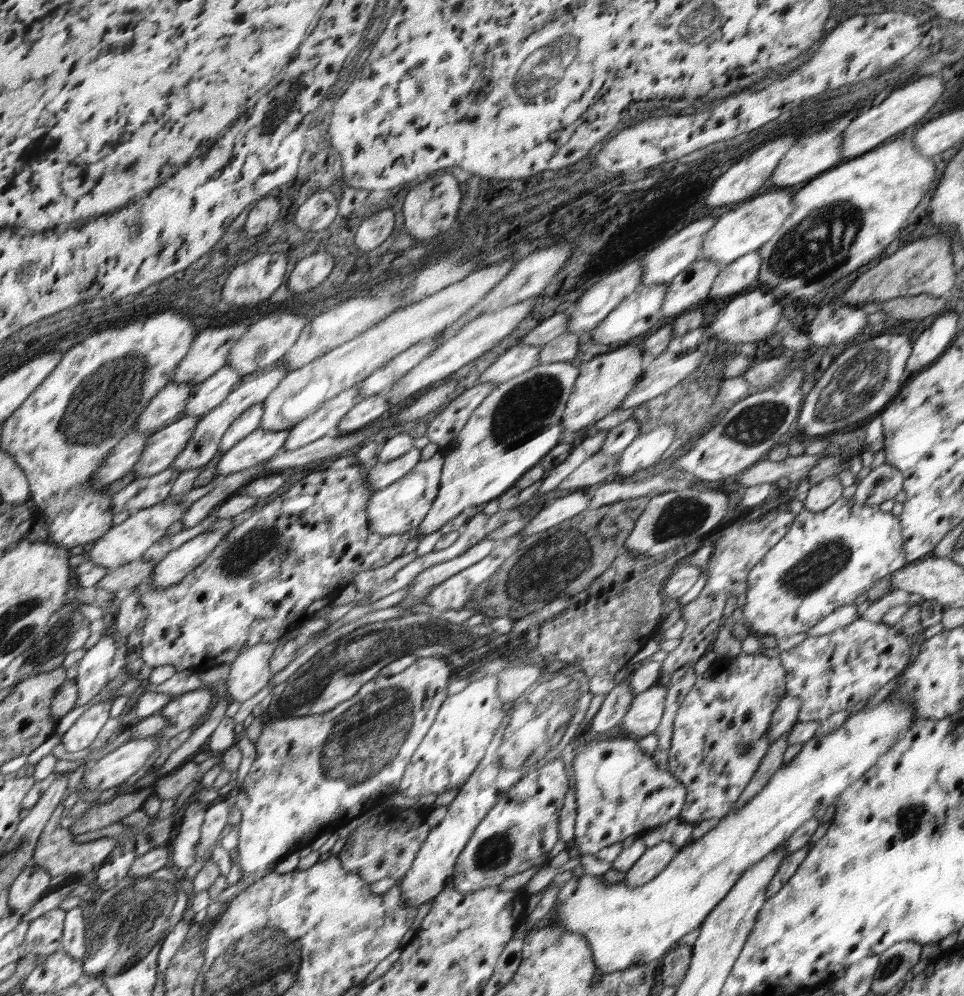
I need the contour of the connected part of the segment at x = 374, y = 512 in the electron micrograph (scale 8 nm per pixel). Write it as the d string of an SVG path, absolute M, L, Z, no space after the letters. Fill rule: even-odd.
M441 450L432 458L421 460L400 480L390 483L380 490L374 490L366 507L369 527L376 534L402 534L416 530L428 514L438 491L441 488L441 474L445 456Z

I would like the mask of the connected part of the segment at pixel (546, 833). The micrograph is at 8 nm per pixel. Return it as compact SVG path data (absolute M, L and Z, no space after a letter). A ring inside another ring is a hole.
M561 758L540 764L538 768L530 767L530 772L526 773L525 779L520 780L510 789L508 795L496 804L473 832L472 838L466 843L457 860L456 871L449 885L464 893L481 891L484 888L499 886L500 882L504 882L504 878L508 876L514 876L518 872L542 864L544 858L547 858L546 854L554 848L554 844L559 839L558 816L561 816L562 804L565 804L566 790L568 790L568 774Z

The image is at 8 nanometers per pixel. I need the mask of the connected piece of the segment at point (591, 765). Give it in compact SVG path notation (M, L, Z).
M584 734L582 737L578 738L575 742L575 748L573 749L574 760L572 762L572 768L570 770L574 771L574 778L576 781L576 816L575 816L575 846L582 852L584 855L596 855L602 848L610 846L616 842L622 842L626 840L628 836L634 836L636 839L642 839L642 837L647 834L651 828L655 828L661 824L667 823L669 820L676 818L681 813L683 809L686 790L680 782L675 778L675 776L667 770L660 770L654 760L650 755L646 755L640 750L638 744L638 739L631 739L625 736L624 738L620 737L618 734L613 734L606 736L605 738L596 738L588 737L587 734Z

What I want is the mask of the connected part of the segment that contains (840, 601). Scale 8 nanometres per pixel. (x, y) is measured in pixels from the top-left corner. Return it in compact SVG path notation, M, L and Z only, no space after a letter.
M842 496L822 512L810 512L802 507L788 534L772 546L748 573L746 604L742 606L746 628L750 634L775 636L776 639L810 630L836 608L854 603L857 596L867 593L876 582L908 563L903 533L900 516L869 505L858 505L852 498Z

